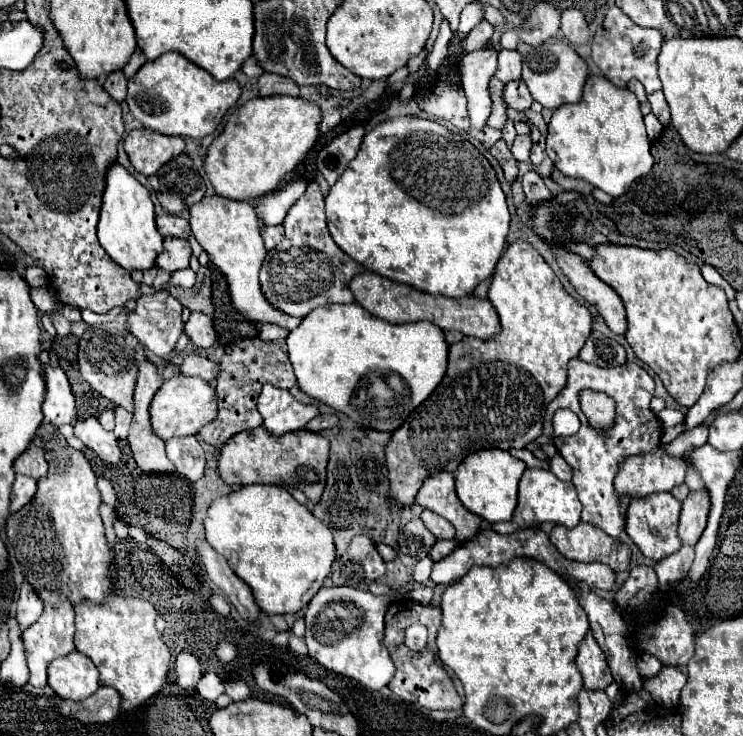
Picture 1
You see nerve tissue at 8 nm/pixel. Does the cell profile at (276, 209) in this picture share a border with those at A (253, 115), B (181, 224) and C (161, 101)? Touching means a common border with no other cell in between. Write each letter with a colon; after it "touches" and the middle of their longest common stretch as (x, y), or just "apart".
A: touches (270, 192)
B: apart
C: apart

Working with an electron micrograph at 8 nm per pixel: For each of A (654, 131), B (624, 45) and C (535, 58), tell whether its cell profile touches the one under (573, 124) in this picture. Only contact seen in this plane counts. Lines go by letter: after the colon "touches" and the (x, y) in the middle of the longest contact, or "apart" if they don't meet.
A: touches (646, 130)
B: touches (612, 82)
C: touches (579, 97)

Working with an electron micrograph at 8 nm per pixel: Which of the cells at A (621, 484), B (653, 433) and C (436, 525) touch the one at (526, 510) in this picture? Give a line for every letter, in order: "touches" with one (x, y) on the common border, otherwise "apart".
A: apart
B: touches (578, 497)
C: apart

